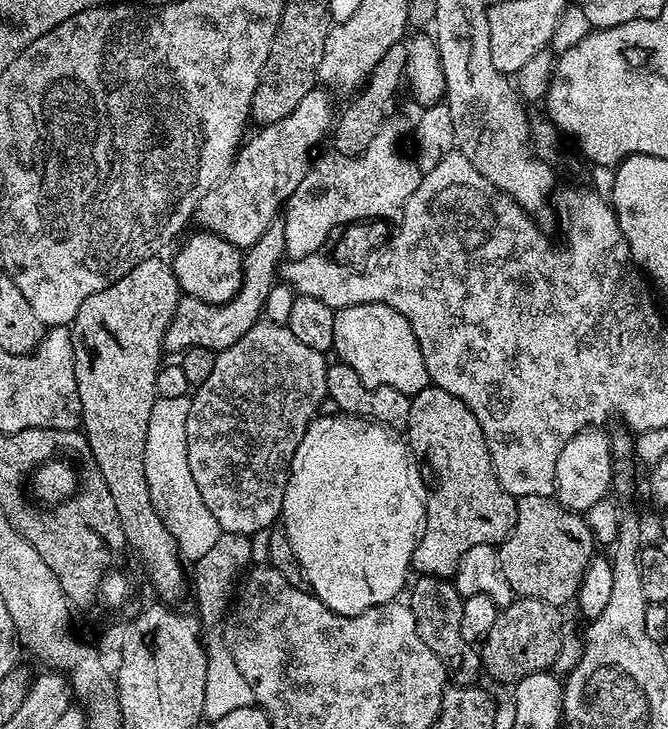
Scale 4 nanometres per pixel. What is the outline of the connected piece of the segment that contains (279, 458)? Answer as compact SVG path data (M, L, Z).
M239 339L237 343L240 348L230 346L232 352L228 351L228 356L216 353L220 364L214 362L216 372L211 372L212 380L206 378L206 382L199 384L204 392L196 388L191 393L190 414L186 414L186 450L190 458L190 474L194 474L202 500L210 514L214 514L221 533L233 532L252 538L255 532L263 533L280 520L288 470L292 467L288 452L293 451L288 440L280 440L280 436L264 424L264 412L256 408L256 384L252 384L252 340Z

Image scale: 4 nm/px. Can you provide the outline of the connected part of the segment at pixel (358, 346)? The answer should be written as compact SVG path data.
M363 304L336 309L334 318L334 342L332 343L339 363L350 366L366 386L390 386L402 390L402 394L414 397L430 381L418 338L414 338L410 322L385 304Z

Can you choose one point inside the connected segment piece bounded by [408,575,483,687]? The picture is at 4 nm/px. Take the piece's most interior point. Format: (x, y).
(437, 606)

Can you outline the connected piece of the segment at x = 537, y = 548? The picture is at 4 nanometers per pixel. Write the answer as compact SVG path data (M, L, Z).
M530 494L516 501L516 524L498 545L502 574L517 597L565 606L575 601L580 583L594 555L587 519L560 505L552 496Z

